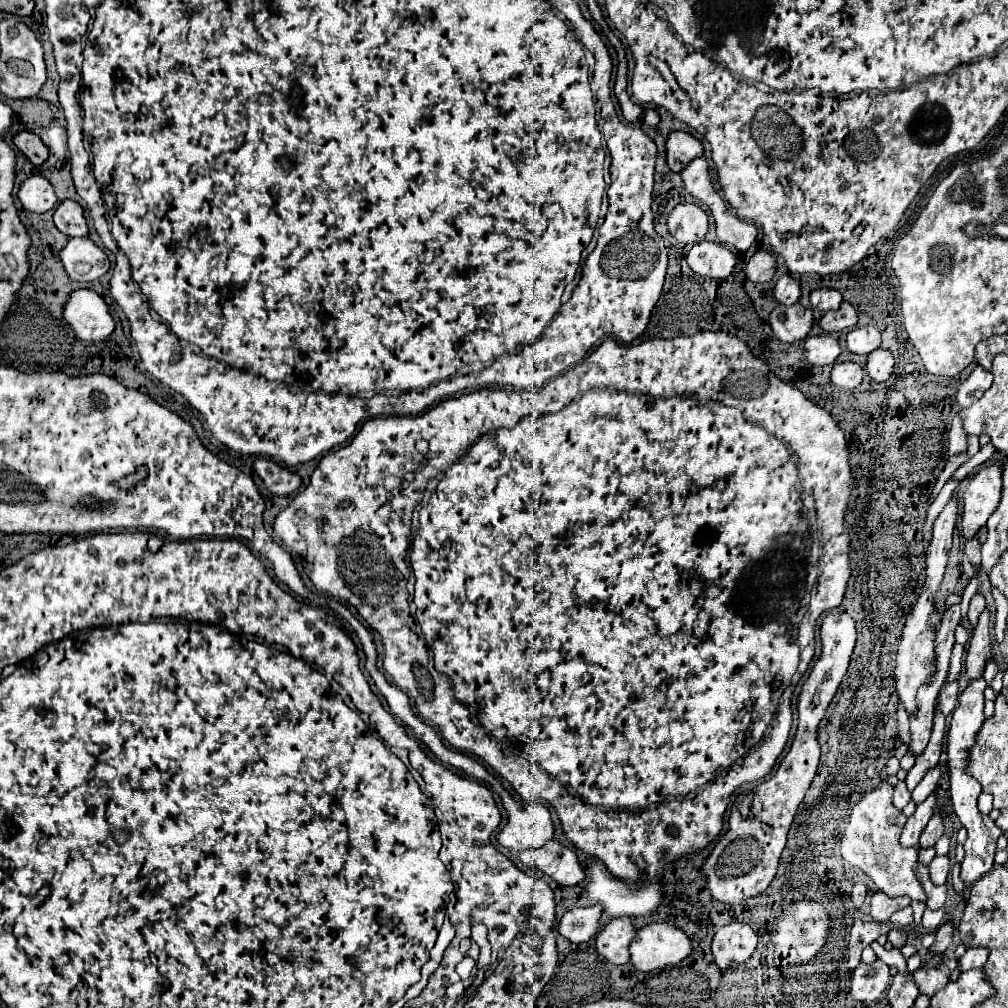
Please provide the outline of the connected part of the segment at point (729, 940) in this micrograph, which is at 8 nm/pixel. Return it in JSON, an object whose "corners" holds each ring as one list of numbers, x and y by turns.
{"corners":[[749,924,723,926,711,944,715,964,727,968,733,962,745,962,757,946,757,934]]}

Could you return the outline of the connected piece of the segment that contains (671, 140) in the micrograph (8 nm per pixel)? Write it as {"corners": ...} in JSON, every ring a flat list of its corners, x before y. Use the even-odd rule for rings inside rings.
{"corners":[[671,132,667,138,667,164,673,172,683,172,683,168,703,156,703,144,689,132]]}

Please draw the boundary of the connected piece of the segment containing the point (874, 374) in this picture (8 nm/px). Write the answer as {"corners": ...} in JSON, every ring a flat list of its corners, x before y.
{"corners":[[875,350,867,358,867,372,873,382,885,382,893,374,893,354,889,350]]}

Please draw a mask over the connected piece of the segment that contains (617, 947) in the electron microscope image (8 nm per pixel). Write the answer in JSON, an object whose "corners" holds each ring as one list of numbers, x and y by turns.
{"corners":[[629,918,611,920,595,938,597,952,613,964,627,964,631,956,629,944,635,940,635,932,637,928]]}

